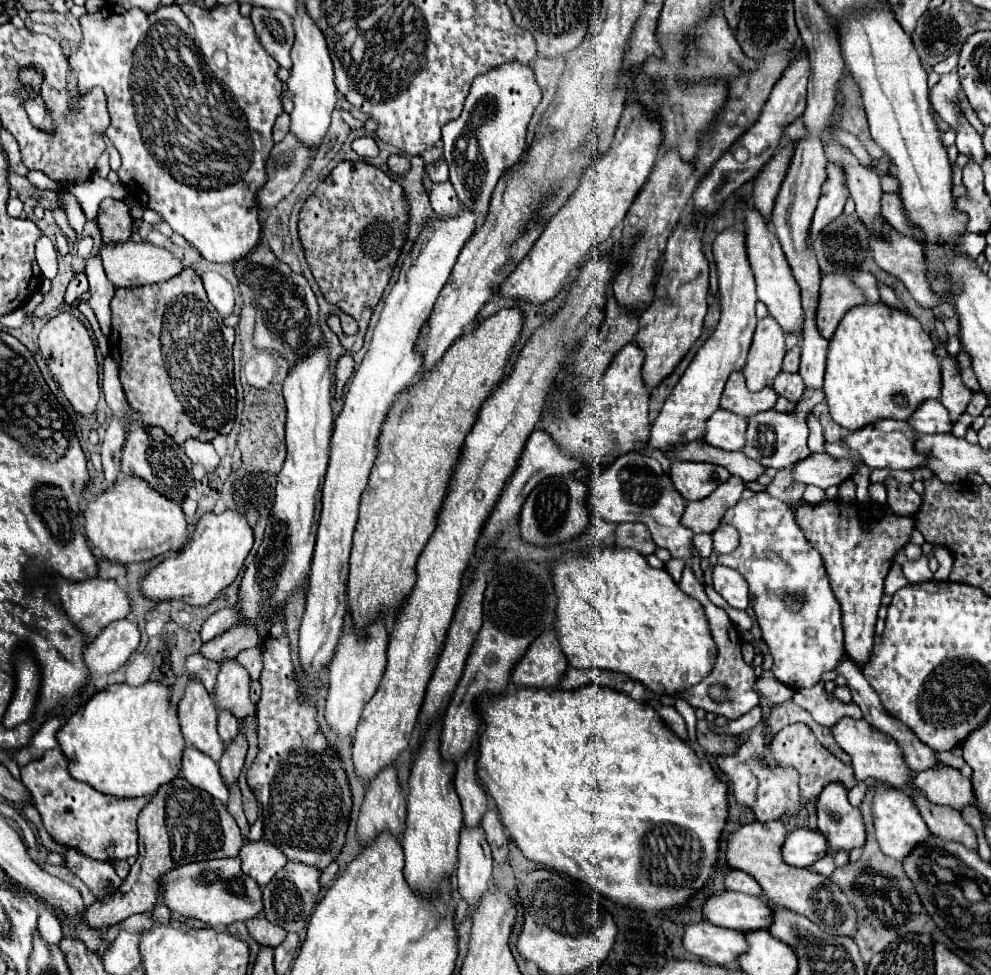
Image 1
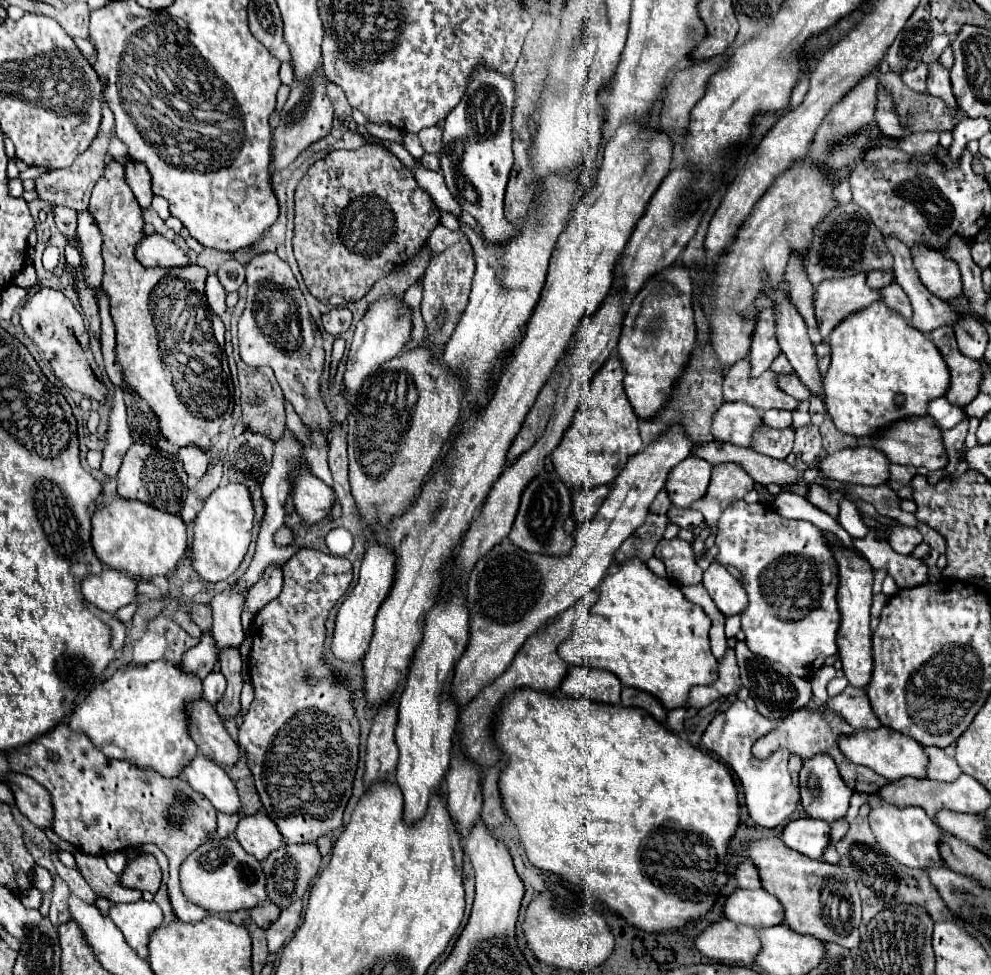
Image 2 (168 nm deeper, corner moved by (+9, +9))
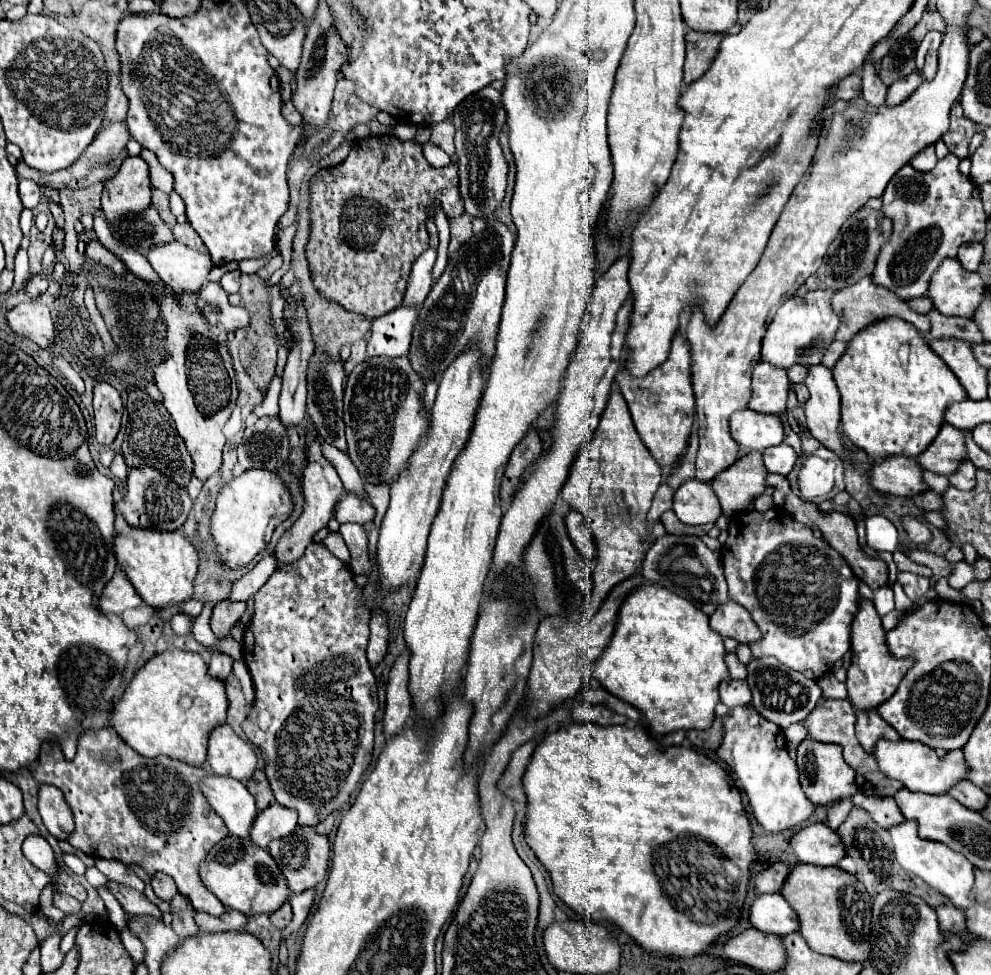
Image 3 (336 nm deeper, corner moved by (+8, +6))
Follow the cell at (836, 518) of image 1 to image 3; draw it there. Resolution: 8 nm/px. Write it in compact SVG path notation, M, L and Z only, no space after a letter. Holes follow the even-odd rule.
M865 599L861 601L859 613L853 619L851 651L853 651L853 659L851 659L851 667L847 671L845 685L847 685L847 697L855 709L877 709L883 701L887 701L895 693L895 689L899 687L907 669L911 669L911 665L915 663L915 659L911 659L911 657L897 659L891 655L891 651L887 649L885 631L881 627L881 617L877 615L873 603L869 603Z

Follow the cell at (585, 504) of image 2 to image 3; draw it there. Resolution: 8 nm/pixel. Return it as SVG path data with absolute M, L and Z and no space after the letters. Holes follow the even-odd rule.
M571 509L569 515L565 517L567 523L567 533L571 537L571 543L579 549L585 561L591 561L595 557L595 539L591 535L591 529L583 521L583 515L577 509Z

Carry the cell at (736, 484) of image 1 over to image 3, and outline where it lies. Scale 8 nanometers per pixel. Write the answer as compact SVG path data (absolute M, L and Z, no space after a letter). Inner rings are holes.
M741 449L741 457L711 483L715 495L721 501L723 515L737 515L749 503L753 503L767 489L767 469L763 465L763 453L755 449Z

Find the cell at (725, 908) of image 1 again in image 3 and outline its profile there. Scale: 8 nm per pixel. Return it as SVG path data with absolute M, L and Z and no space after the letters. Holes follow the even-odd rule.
M779 893L757 895L751 907L751 925L763 933L775 933L783 937L799 929L799 917Z

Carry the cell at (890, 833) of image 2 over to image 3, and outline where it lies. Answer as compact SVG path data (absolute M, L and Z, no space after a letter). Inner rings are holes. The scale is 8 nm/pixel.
M905 821L905 823L897 825L897 827L891 827L889 835L891 835L893 847L895 847L897 861L899 861L899 865L905 871L921 877L927 885L931 885L933 889L937 889L939 893L943 893L955 907L967 909L971 905L969 893L971 893L973 883L975 883L975 877L973 877L975 867L967 861L967 857L963 857L963 853L955 853L947 845L943 845L943 843L923 841L917 835L915 821Z

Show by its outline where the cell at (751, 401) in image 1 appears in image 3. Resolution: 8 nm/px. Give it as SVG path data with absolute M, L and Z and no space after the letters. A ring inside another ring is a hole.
M761 361L753 371L753 397L749 409L757 413L783 413L787 403L787 369L775 369Z

